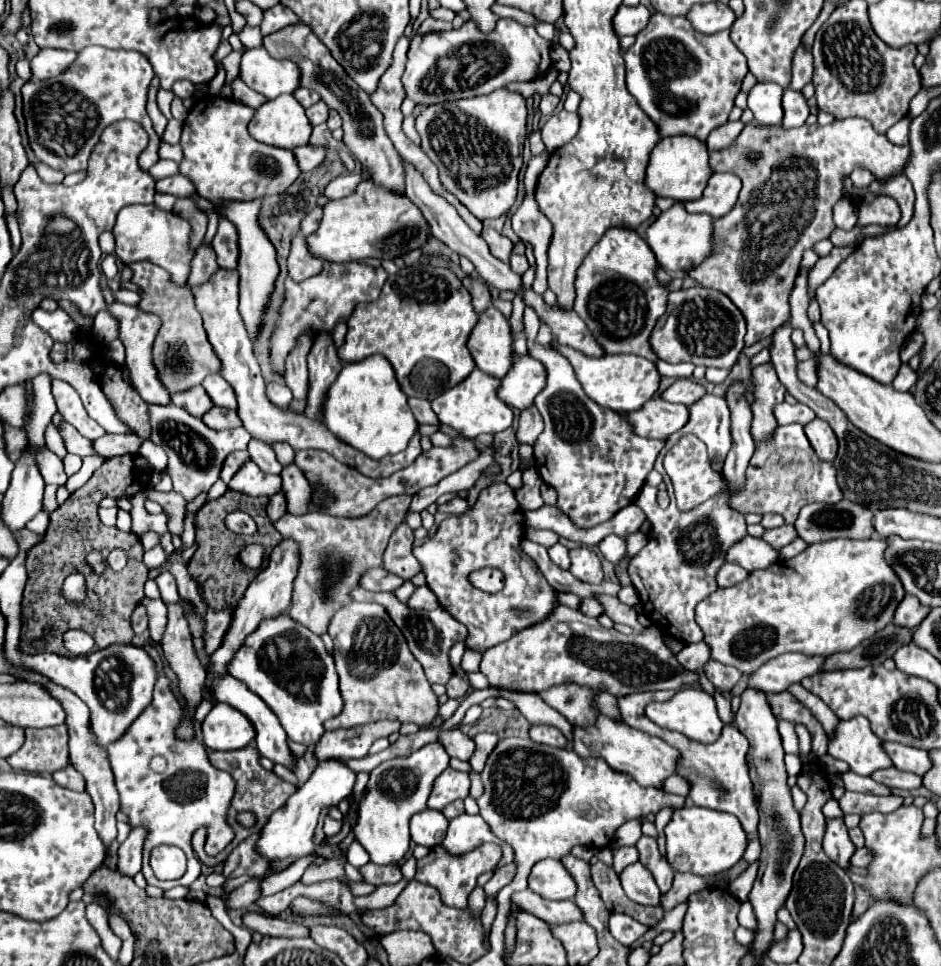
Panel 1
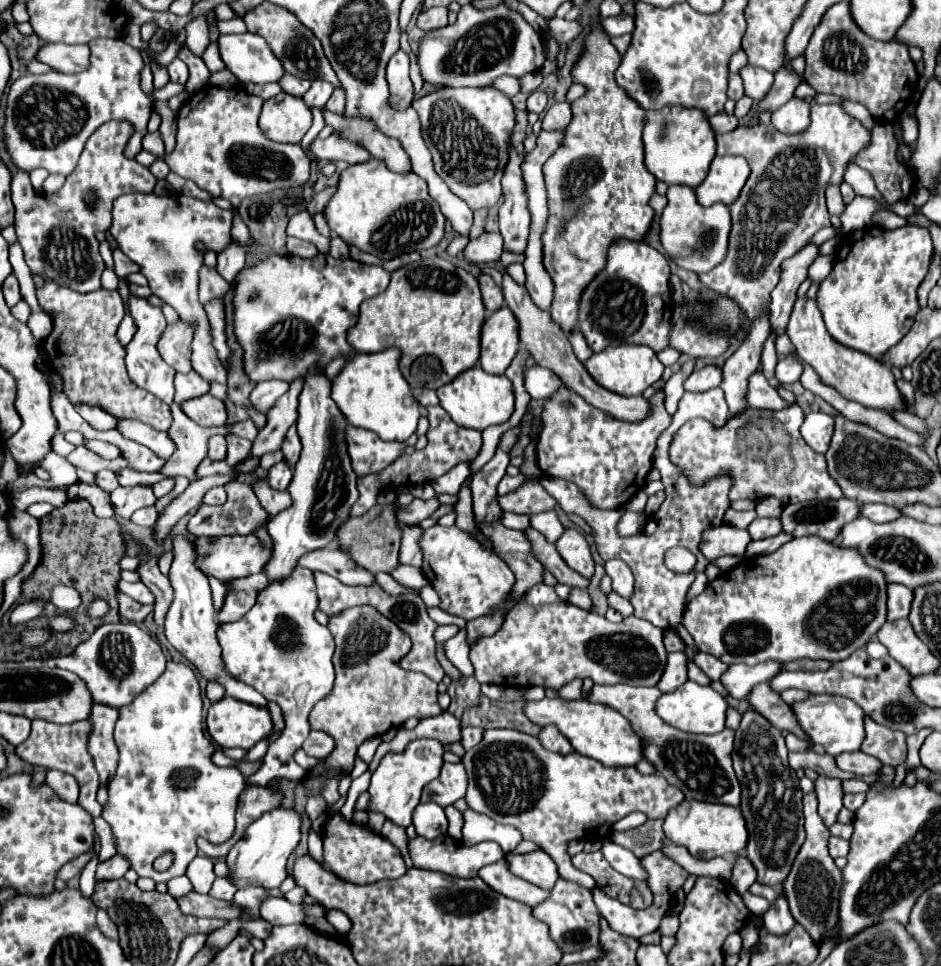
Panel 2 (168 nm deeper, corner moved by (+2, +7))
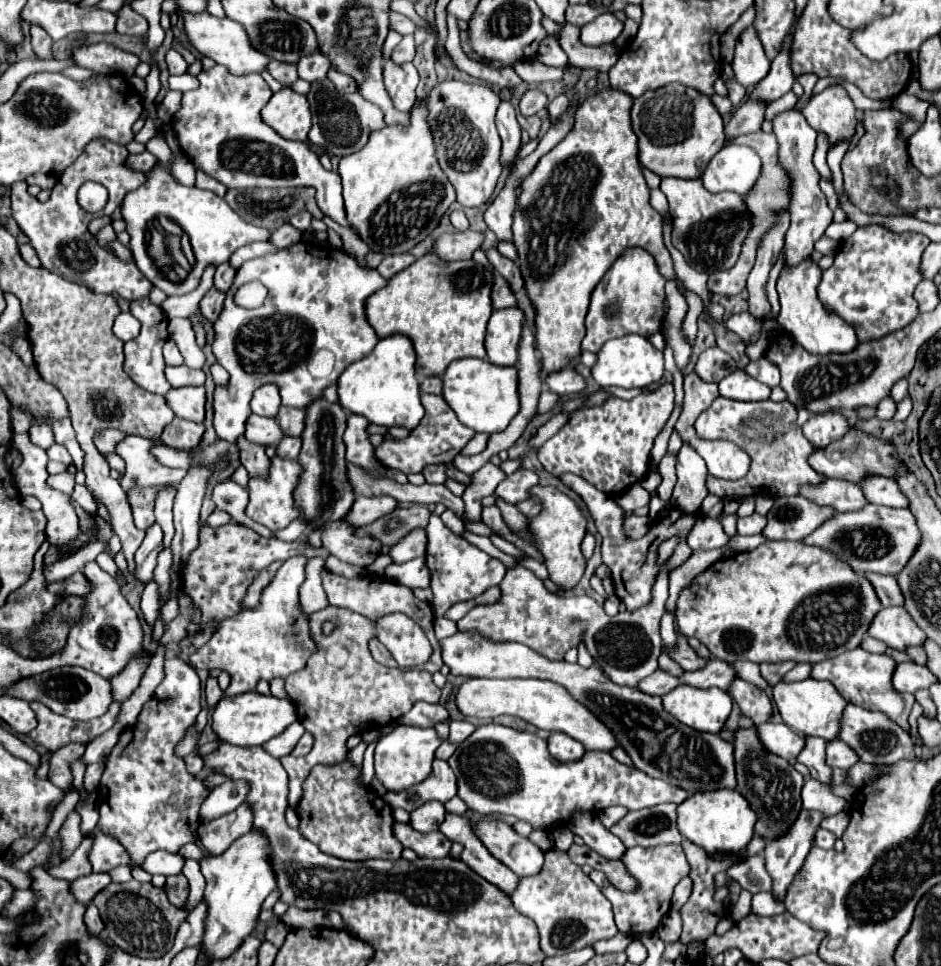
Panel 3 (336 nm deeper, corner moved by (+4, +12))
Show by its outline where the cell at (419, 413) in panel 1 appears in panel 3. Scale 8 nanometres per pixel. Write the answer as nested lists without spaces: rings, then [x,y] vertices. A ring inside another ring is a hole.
[[[430,376],[430,378],[424,378],[420,382],[420,392],[426,392],[426,394],[440,394],[442,392],[442,380],[438,376]]]

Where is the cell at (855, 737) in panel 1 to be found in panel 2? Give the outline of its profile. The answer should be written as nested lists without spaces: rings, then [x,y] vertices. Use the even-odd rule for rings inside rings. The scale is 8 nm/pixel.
[[[812,693],[804,701],[792,703],[790,707],[798,725],[804,729],[810,741],[820,743],[828,755],[860,751],[860,745],[864,741],[864,711],[854,701],[848,701],[840,695]]]

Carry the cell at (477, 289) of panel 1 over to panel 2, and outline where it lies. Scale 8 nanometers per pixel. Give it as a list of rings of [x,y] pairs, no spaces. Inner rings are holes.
[[[480,275],[480,289],[482,289],[482,297],[484,297],[484,305],[486,305],[486,313],[494,313],[496,309],[502,307],[504,295],[502,289],[492,281],[490,275]]]

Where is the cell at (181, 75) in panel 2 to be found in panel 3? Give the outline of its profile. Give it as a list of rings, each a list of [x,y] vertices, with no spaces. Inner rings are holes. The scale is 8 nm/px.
[[[170,50],[166,54],[166,64],[168,64],[170,74],[184,74],[186,68],[188,68],[188,64],[184,62],[184,58],[178,52],[174,52],[174,50]]]

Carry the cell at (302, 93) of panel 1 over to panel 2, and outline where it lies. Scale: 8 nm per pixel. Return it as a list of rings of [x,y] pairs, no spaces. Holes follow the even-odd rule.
[[[286,73],[278,83],[280,83],[280,87],[282,87],[286,93],[296,95],[296,97],[302,97],[302,95],[308,91],[308,87],[310,87],[310,81],[308,81],[308,79],[292,77],[292,75],[288,75],[288,73]]]

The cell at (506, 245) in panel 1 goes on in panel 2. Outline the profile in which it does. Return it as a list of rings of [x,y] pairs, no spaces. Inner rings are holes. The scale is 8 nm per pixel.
[[[482,233],[464,247],[464,257],[470,263],[490,263],[498,261],[502,255],[502,237],[500,233]]]

